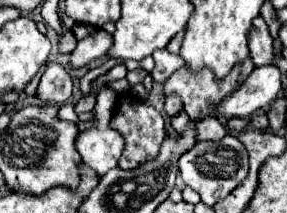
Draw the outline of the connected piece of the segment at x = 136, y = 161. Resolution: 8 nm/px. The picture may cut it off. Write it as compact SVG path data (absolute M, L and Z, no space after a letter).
M123 91L121 95L117 95L113 117L111 117L111 129L119 131L125 139L125 149L123 149L123 155L119 157L119 169L135 169L141 163L149 161L151 157L157 157L159 145L165 137L165 121L161 113L131 91Z

